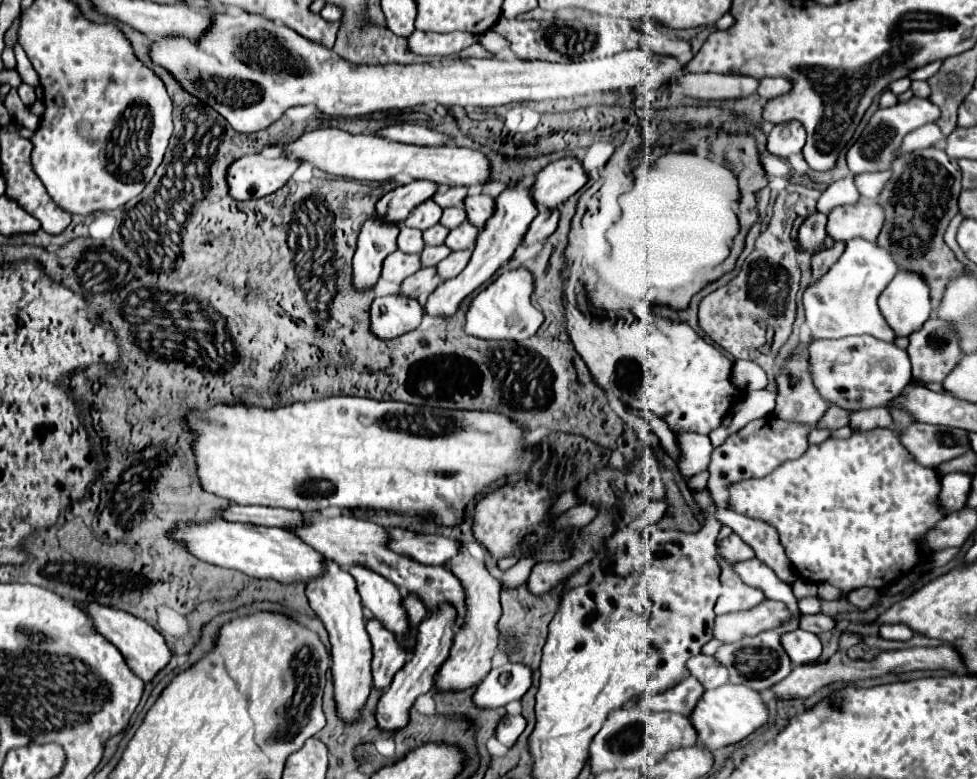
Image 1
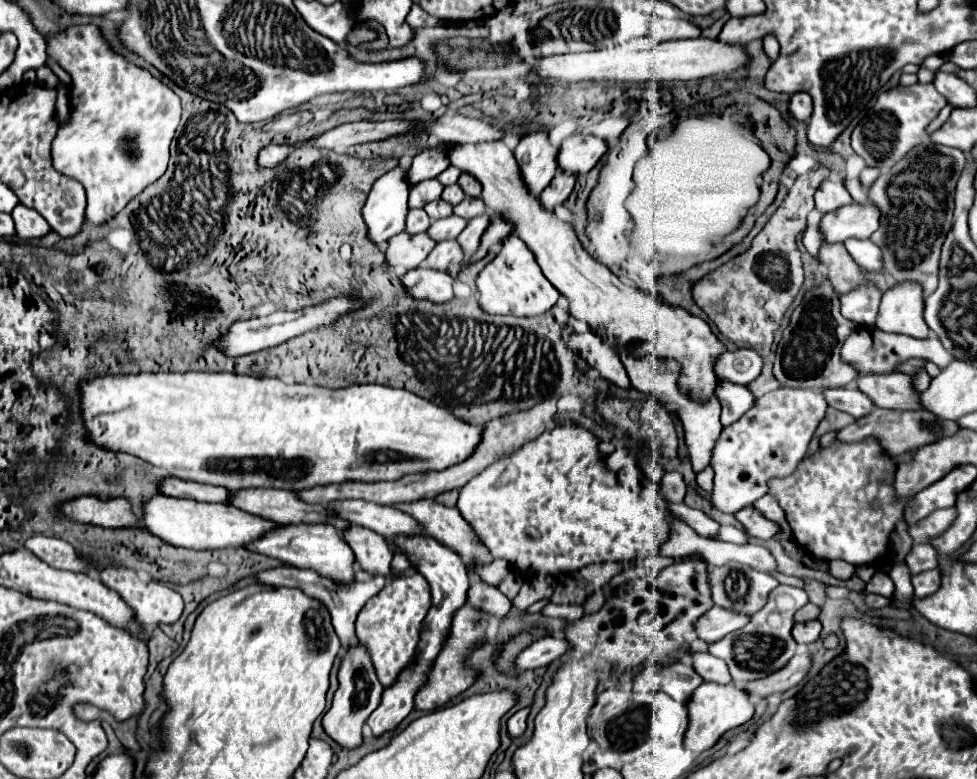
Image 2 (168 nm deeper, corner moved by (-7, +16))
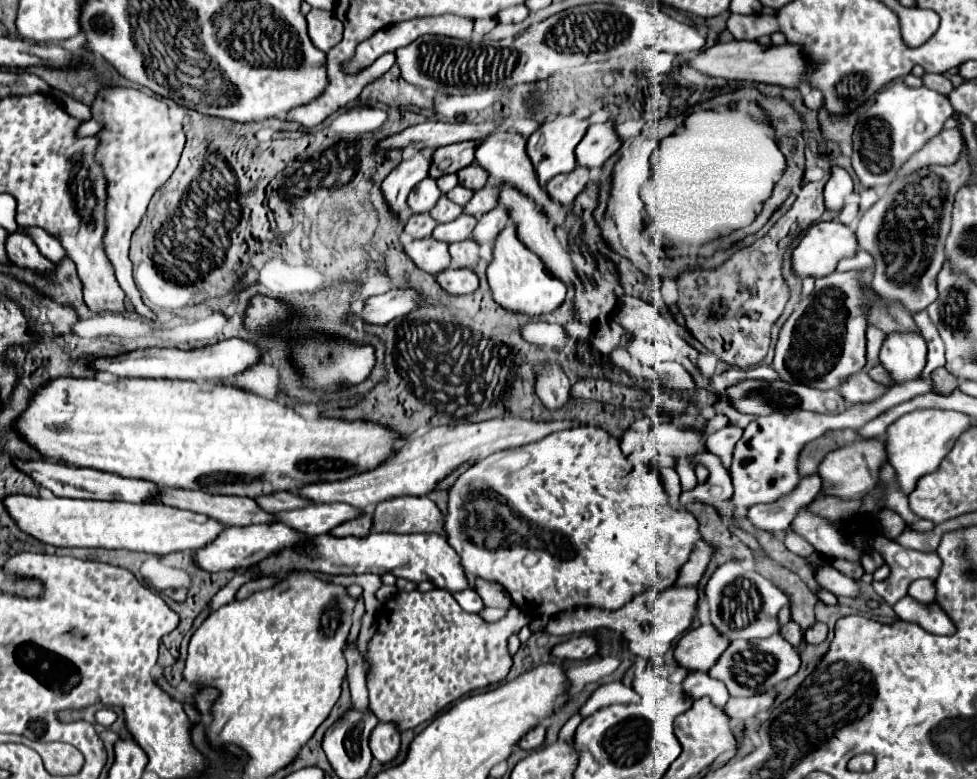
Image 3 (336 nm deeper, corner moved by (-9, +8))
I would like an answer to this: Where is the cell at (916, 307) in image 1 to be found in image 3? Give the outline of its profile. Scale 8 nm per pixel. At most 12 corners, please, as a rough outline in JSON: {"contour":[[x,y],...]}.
{"contour":[[912,332],[888,334],[880,362],[888,388],[918,380],[926,342]]}

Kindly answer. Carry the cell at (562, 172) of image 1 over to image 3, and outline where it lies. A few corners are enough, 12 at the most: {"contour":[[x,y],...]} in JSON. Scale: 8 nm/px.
{"contour":[[614,122],[592,124],[576,148],[580,166],[598,168],[622,146]]}

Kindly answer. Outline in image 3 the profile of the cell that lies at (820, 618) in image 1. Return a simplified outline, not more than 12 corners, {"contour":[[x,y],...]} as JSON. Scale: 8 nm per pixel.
{"contour":[[794,620],[784,624],[782,634],[794,648],[802,644],[802,632]]}

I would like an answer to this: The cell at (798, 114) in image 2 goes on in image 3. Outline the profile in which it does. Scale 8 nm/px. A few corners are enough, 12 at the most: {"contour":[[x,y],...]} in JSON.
{"contour":[[816,88],[804,92],[804,104],[810,110],[822,106],[822,92]]}

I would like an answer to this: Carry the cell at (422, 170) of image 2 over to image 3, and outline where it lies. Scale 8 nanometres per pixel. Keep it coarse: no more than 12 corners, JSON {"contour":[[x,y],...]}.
{"contour":[[480,140],[436,148],[430,176],[472,164]]}

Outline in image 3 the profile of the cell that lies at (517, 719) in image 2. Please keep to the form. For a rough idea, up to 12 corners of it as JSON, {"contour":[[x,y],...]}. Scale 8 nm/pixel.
{"contour":[[538,726],[520,740],[522,750],[536,750],[544,744],[546,726]]}

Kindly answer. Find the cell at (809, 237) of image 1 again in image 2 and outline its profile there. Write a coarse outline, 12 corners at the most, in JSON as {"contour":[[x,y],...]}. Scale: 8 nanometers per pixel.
{"contour":[[824,180],[816,190],[816,210],[826,214],[848,202],[840,180]]}

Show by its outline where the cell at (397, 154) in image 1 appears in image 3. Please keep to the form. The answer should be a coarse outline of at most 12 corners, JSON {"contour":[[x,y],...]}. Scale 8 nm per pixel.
{"contour":[[508,184],[500,206],[520,240],[546,260],[564,284],[580,274],[550,220]]}

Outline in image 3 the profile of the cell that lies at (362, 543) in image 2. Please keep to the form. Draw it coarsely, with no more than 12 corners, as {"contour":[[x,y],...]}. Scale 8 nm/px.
{"contour":[[364,512],[346,524],[338,524],[330,534],[366,536],[372,528],[372,514]]}

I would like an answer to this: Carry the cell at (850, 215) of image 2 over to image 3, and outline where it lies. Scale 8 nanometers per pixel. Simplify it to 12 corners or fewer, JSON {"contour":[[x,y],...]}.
{"contour":[[838,220],[812,224],[792,250],[798,278],[822,278],[854,256]]}

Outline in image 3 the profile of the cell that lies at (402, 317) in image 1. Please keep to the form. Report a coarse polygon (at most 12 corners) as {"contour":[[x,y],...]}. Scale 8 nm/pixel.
{"contour":[[472,268],[438,274],[442,288],[454,294],[474,292],[480,284]]}

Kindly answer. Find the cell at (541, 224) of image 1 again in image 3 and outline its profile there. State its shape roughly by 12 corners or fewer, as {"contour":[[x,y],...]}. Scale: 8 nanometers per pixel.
{"contour":[[576,166],[554,176],[546,190],[560,204],[572,204],[590,180],[590,170]]}

